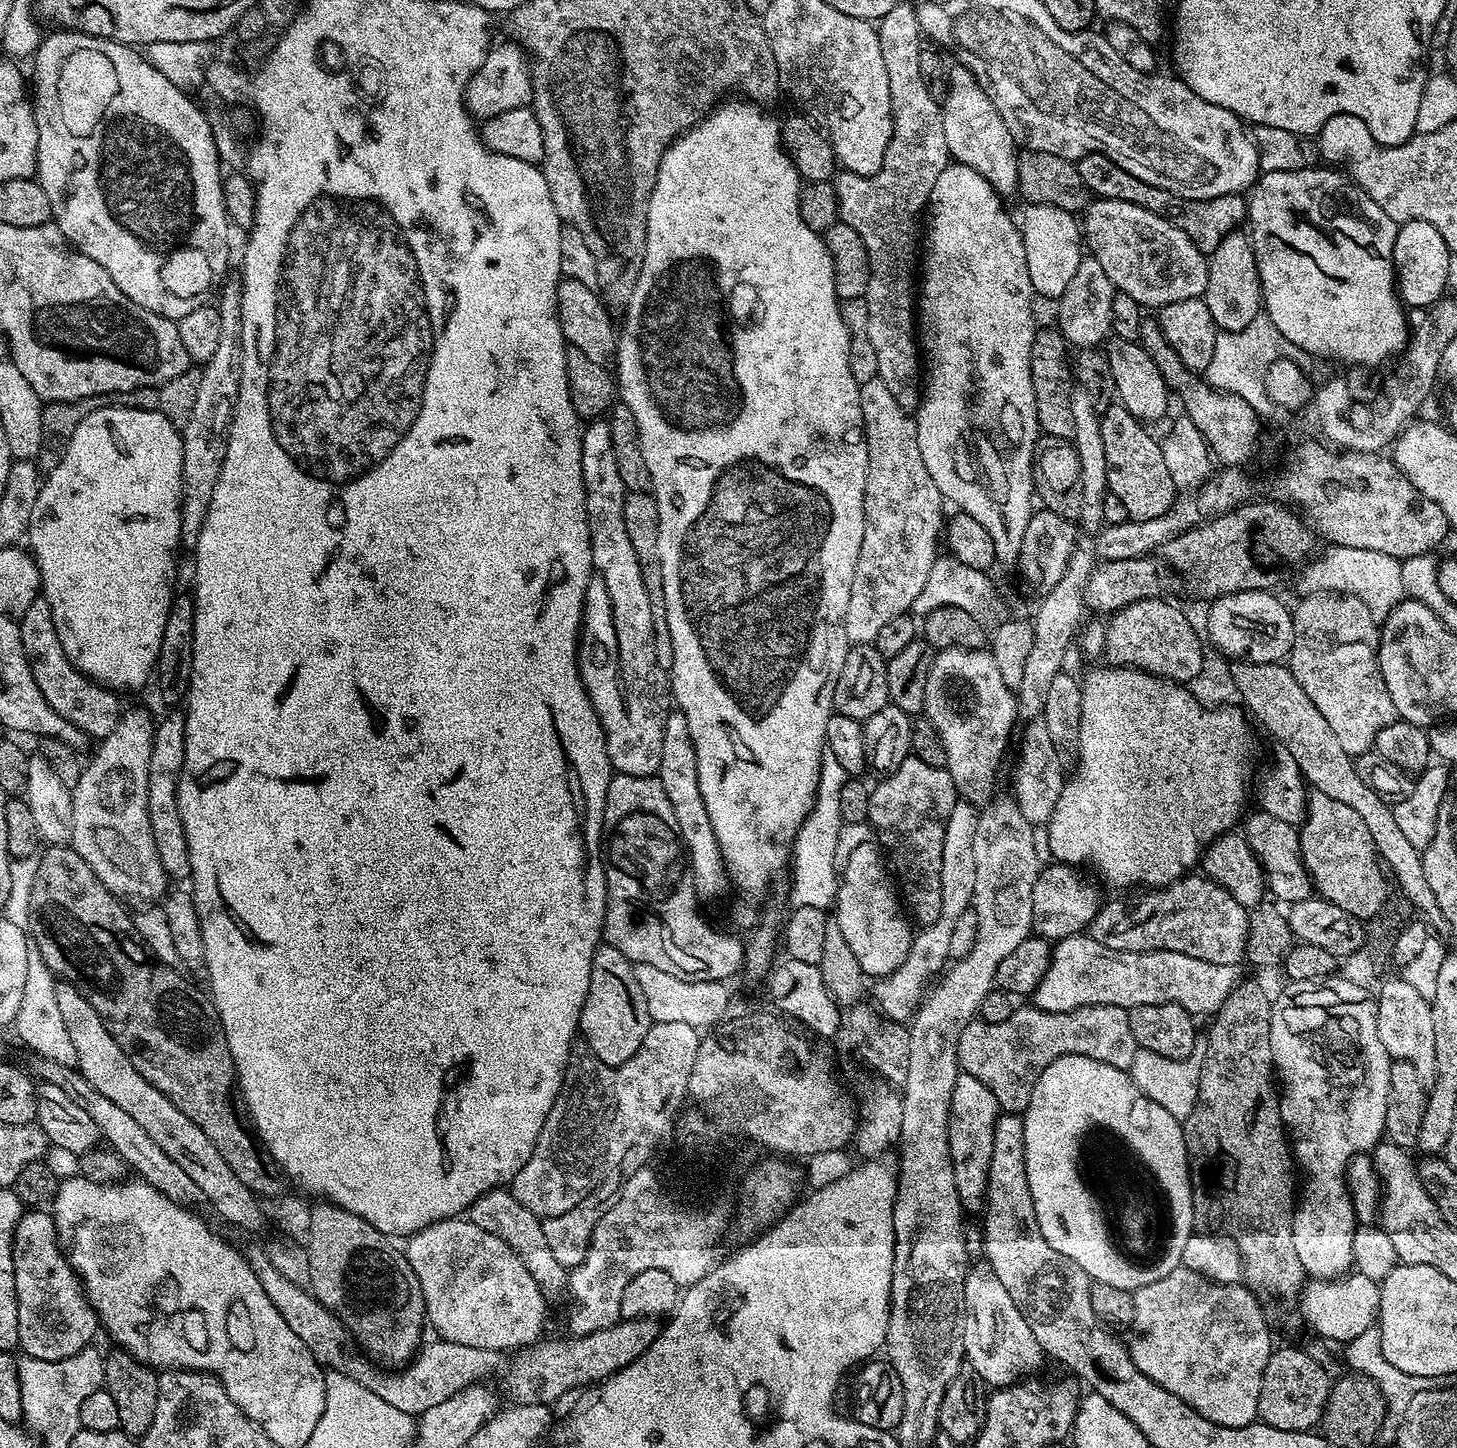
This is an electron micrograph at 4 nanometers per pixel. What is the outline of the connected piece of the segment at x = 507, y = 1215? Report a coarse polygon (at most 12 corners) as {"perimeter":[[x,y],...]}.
{"perimeter":[[507,1187],[469,1206],[474,1226],[507,1242],[545,1301],[568,1291],[541,1217]]}

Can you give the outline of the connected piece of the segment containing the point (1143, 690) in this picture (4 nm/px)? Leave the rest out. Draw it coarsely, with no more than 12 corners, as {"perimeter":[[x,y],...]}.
{"perimeter":[[1082,676],[1051,859],[1163,890],[1245,815],[1252,728]]}

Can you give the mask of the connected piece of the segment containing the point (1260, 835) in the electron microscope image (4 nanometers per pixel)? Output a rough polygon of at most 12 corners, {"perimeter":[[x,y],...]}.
{"perimeter":[[1253,810],[1242,835],[1266,888],[1291,906],[1309,899],[1312,879],[1297,825]]}

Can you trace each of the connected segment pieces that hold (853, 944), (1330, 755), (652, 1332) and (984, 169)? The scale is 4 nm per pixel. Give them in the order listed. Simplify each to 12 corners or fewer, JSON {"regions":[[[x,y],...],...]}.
{"regions":[[[859,844],[834,922],[865,975],[902,964],[914,934],[883,851]],[[1283,663],[1231,667],[1239,703],[1315,791],[1360,815],[1394,884],[1435,913],[1421,849],[1358,778]],[[655,1316],[515,1353],[509,1401],[555,1405],[658,1338]],[[969,68],[949,71],[949,157],[1001,198],[1018,192],[1018,145]]]}

